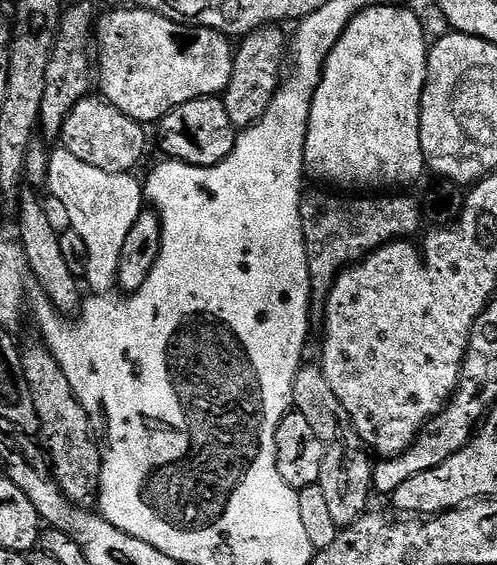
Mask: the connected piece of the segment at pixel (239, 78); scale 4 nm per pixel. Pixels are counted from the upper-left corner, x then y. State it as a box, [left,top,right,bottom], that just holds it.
[222,25,288,131]

